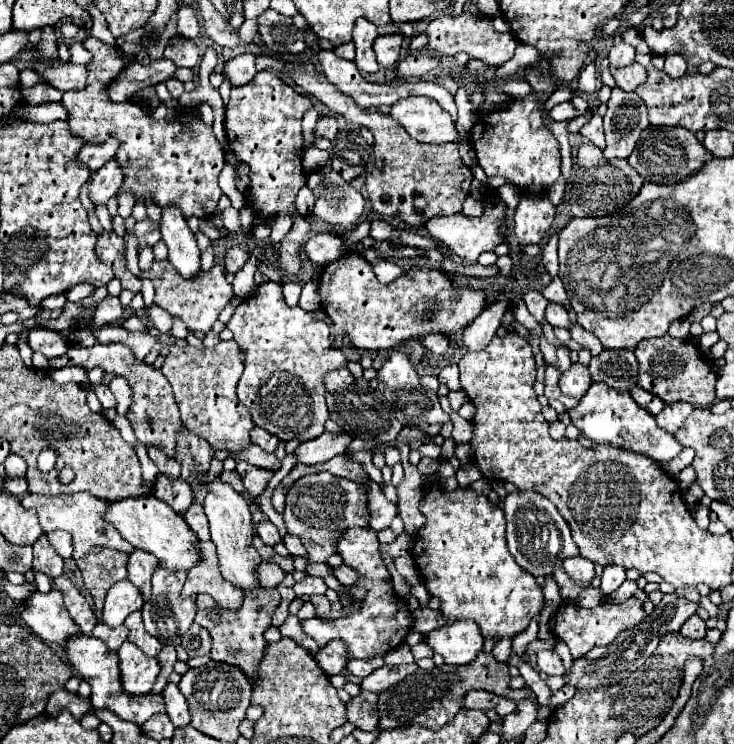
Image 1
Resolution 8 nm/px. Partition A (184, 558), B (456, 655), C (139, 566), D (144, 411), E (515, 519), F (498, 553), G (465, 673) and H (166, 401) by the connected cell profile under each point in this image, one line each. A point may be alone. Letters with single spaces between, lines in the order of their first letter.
A
B
C
D H
E
F
G

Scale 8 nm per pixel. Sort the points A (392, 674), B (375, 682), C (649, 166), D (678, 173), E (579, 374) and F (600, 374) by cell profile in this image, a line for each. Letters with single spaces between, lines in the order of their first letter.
A B
C D
E
F

